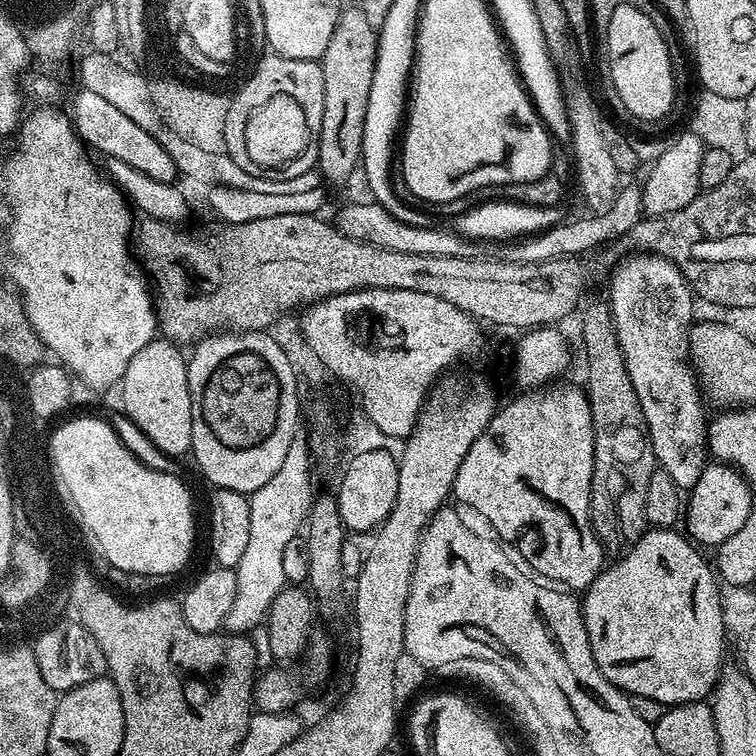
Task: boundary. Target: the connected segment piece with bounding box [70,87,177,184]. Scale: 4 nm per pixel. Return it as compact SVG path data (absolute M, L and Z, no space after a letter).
M81 87L76 97L72 100L70 119L80 139L93 153L101 152L104 158L126 162L126 166L134 166L142 174L154 178L163 184L171 184L177 179L176 166L170 154L159 145L154 138L126 118L112 103L106 102L100 95Z

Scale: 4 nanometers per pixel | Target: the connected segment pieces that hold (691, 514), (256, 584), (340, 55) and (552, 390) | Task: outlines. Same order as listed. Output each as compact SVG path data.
M708 462L701 472L701 477L686 496L686 511L682 520L689 537L697 545L712 544L718 546L730 538L730 534L735 534L741 526L746 523L746 517L750 515L750 510L754 507L753 489L749 488L744 480L744 475L737 472L730 464L719 462Z
M298 426L294 439L286 450L282 467L277 470L270 482L250 496L250 538L242 562L236 564L238 590L234 590L234 606L226 614L224 628L237 634L252 634L256 627L265 623L274 598L286 587L282 574L282 550L290 543L290 538L301 535L305 527L308 510L312 506L312 464L314 457L308 446L308 428Z
M359 7L341 11L338 22L334 26L334 34L330 38L330 46L326 46L319 62L322 66L322 86L324 87L324 105L322 106L322 130L318 142L318 171L329 184L344 186L350 172L362 160L362 138L366 126L366 106L370 102L370 86L374 82L376 69L377 29L366 22L366 14Z
M554 385L545 387L543 391L521 393L522 396L514 397L505 408L503 405L492 415L486 430L478 434L478 440L470 446L466 458L462 458L451 495L469 504L478 515L485 516L493 528L491 531L505 545L513 544L520 551L519 559L537 577L568 590L587 590L606 564L606 549L597 538L589 516L594 438L591 410L583 387Z

